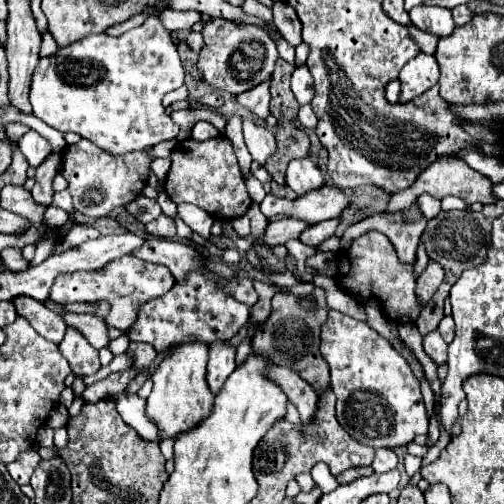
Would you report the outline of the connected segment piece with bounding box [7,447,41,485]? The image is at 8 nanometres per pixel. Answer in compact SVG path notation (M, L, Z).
M31 447L31 451L23 451L23 455L19 455L19 459L15 459L15 463L9 463L7 469L11 473L11 477L15 479L15 483L19 485L27 485L35 467L39 465L41 457L37 453L37 447Z

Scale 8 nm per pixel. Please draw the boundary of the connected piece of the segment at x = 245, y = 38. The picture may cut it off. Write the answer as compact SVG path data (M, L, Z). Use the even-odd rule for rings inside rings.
M213 19L203 27L201 35L205 45L199 53L197 67L203 73L205 83L209 83L213 89L239 95L271 77L279 53L267 31L261 27L237 25L227 19Z

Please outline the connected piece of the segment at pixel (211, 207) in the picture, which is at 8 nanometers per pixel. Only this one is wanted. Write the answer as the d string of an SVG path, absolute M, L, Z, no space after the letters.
M227 137L207 139L203 143L193 139L179 141L175 151L171 153L171 169L165 179L165 193L175 205L193 203L205 209L215 219L241 217L251 205L251 197L245 187L245 177L241 175L237 157Z

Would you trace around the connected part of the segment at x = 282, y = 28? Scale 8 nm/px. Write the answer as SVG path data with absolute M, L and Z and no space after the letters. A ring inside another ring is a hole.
M277 1L277 3L273 5L273 21L275 21L277 31L281 33L281 37L283 37L289 45L297 47L297 45L303 41L303 39L301 39L301 23L299 23L299 17L297 17L297 13L291 9L289 3Z

